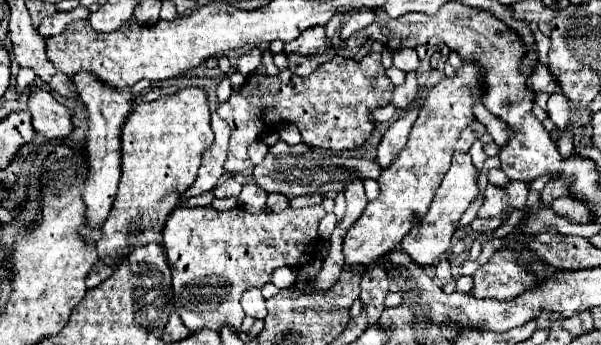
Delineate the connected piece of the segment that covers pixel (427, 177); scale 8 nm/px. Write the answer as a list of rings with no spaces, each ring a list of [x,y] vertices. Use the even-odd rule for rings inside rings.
[[[464,64],[456,70],[456,76],[440,80],[430,90],[428,98],[422,104],[420,116],[410,130],[406,146],[400,150],[394,162],[386,170],[382,170],[378,178],[380,196],[368,202],[362,216],[352,224],[352,228],[344,236],[344,270],[352,270],[352,274],[364,272],[372,262],[396,250],[408,230],[412,230],[412,226],[420,222],[420,218],[424,218],[436,194],[436,188],[448,172],[454,146],[462,130],[474,120],[472,104],[482,96],[480,82],[480,68],[476,64]],[[470,92],[474,96],[470,96]]]

